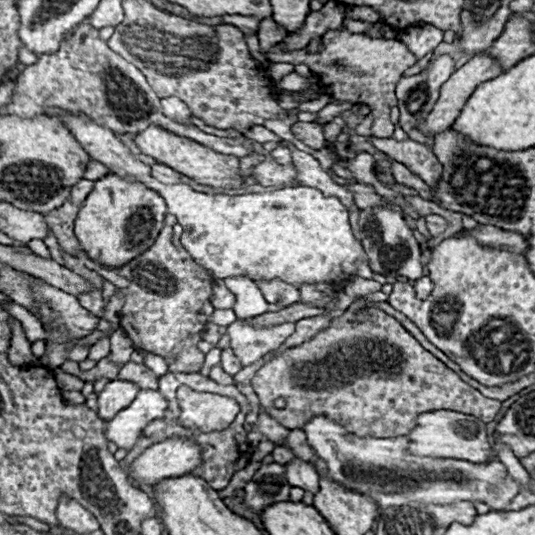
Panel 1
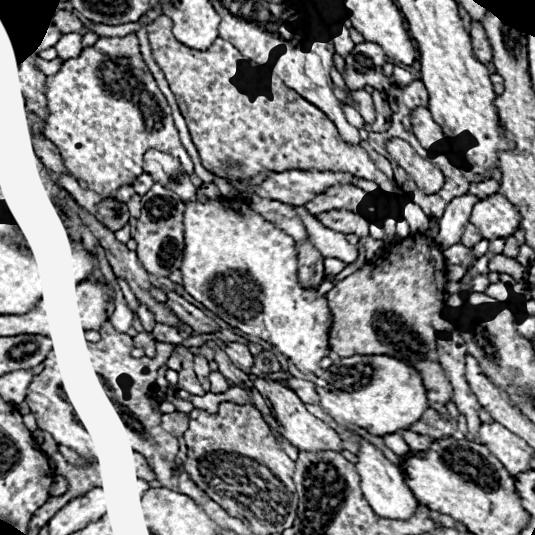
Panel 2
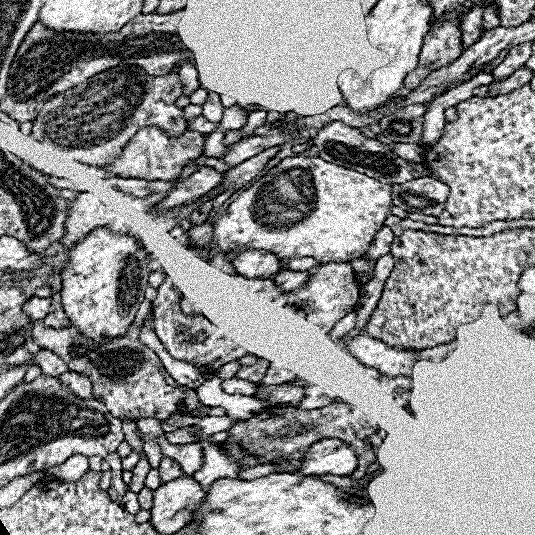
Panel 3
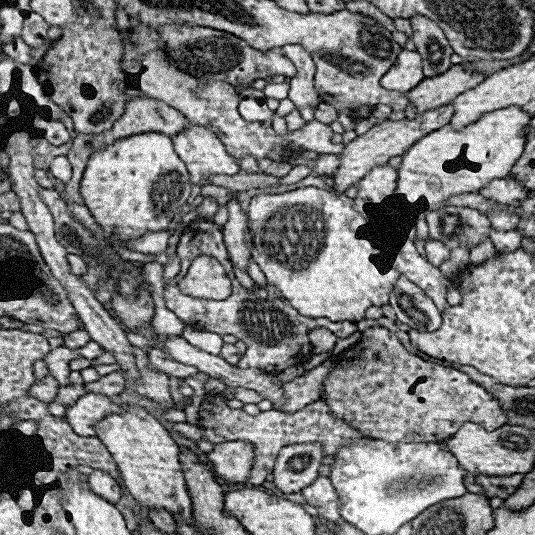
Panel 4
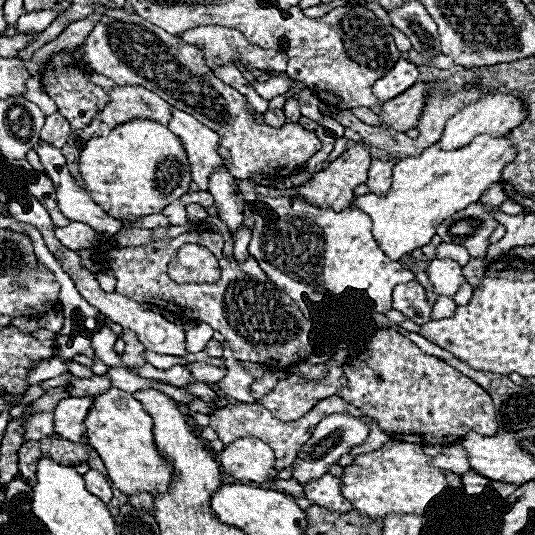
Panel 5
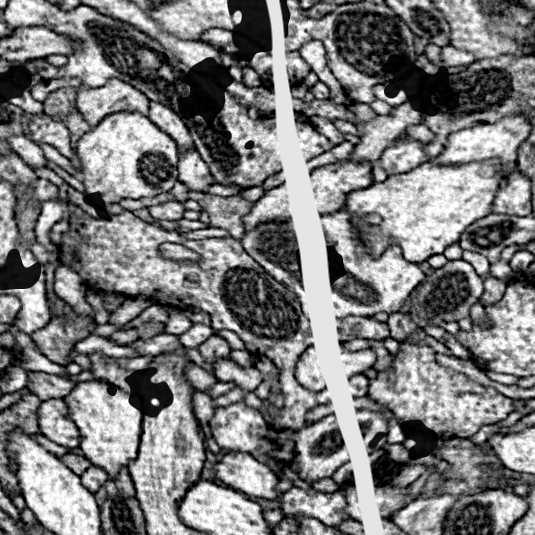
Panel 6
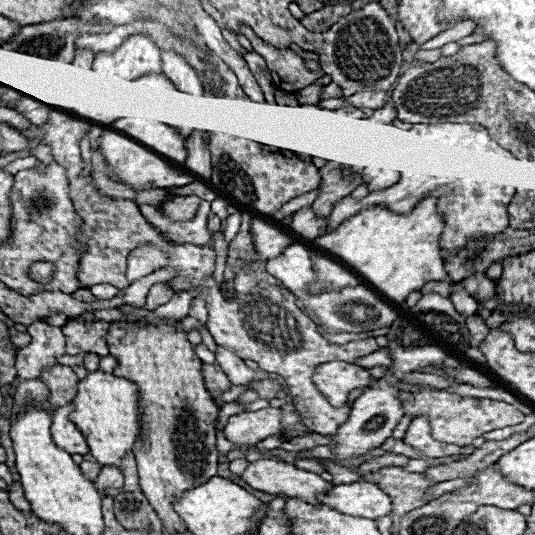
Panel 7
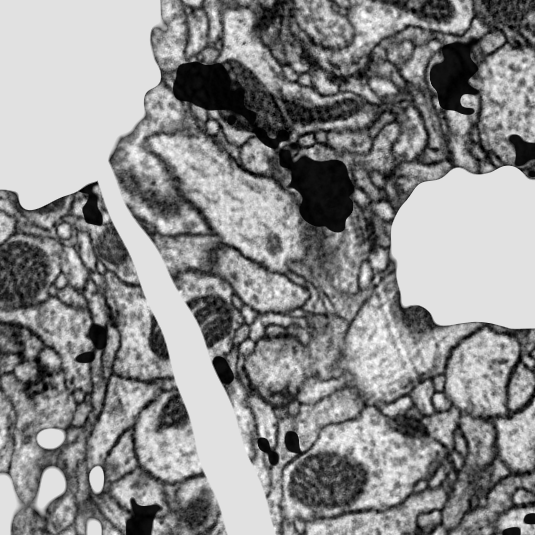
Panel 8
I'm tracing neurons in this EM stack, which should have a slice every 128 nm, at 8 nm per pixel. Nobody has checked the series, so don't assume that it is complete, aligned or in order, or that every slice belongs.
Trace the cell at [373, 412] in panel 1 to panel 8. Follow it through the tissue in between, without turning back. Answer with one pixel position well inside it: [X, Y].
[317, 17]

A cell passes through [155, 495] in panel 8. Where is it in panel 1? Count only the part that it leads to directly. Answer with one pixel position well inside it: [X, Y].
[214, 170]

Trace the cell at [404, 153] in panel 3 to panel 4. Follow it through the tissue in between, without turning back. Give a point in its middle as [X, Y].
[435, 252]

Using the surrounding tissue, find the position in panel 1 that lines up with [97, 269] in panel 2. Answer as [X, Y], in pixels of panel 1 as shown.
[427, 168]

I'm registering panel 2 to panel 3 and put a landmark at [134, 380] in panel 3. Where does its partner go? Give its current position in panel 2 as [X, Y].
[411, 324]

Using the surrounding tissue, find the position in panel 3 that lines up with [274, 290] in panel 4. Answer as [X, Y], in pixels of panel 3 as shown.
[297, 257]

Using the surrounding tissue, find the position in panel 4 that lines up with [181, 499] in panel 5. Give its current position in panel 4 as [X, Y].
[184, 497]

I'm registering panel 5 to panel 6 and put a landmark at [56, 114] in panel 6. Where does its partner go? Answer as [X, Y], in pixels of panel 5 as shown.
[69, 113]

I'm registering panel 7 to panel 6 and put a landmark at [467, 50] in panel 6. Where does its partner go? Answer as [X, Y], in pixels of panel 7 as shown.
[440, 45]

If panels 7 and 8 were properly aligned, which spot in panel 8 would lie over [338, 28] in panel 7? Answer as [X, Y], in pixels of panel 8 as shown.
[6, 313]

